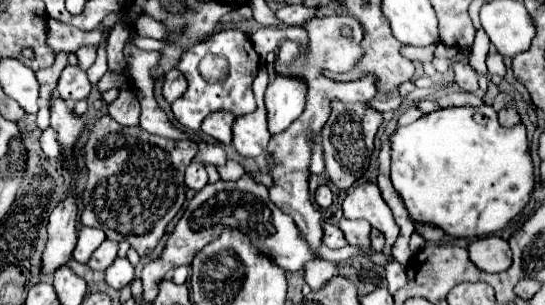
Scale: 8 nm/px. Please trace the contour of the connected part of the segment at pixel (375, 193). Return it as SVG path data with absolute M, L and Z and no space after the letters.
M363 183L349 191L343 201L345 219L365 219L371 227L379 229L385 235L386 243L382 252L391 255L391 248L399 235L399 227L393 221L391 209L381 197L381 191L375 183Z

